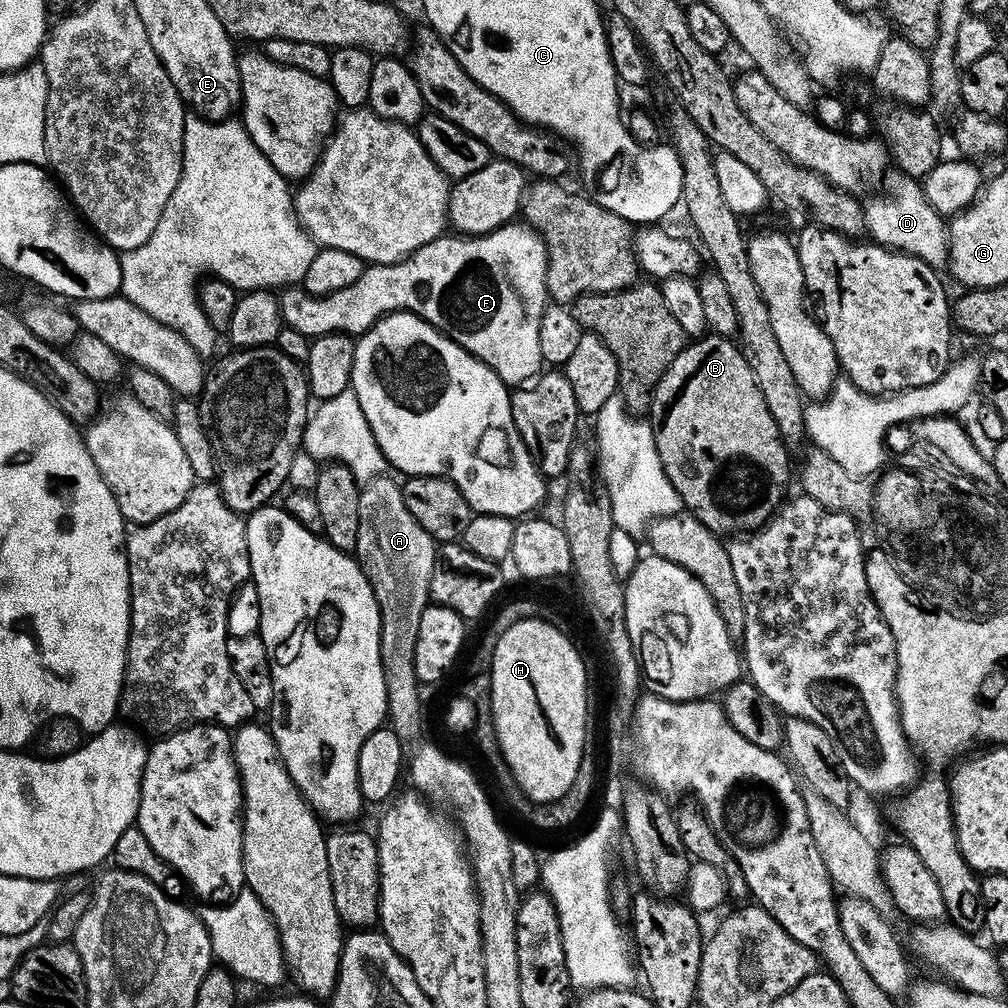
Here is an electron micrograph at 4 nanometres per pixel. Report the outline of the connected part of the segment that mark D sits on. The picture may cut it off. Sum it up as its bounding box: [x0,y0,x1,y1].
[863,174,948,270]

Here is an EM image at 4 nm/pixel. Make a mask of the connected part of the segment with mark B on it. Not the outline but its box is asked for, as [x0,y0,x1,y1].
[650,334,794,538]

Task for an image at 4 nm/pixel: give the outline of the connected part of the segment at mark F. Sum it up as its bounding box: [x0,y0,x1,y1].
[278,222,550,386]

